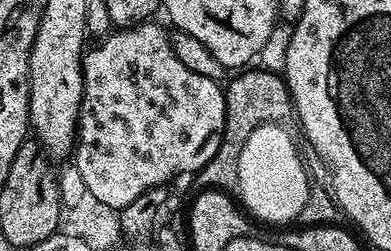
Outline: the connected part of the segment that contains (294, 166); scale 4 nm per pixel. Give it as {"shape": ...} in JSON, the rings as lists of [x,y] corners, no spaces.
{"shape":[[[293,104],[289,107],[289,115],[281,115],[281,119],[257,119],[257,123],[249,127],[249,135],[241,139],[241,147],[237,147],[237,159],[233,159],[233,163],[217,163],[217,175],[213,175],[213,171],[207,168],[213,167],[213,162],[209,161],[204,169],[196,174],[196,186],[227,192],[252,218],[257,217],[267,223],[287,223],[293,219],[291,222],[294,222],[305,207],[309,187],[306,183],[307,173],[297,149],[296,135],[299,135],[299,123]]]}

